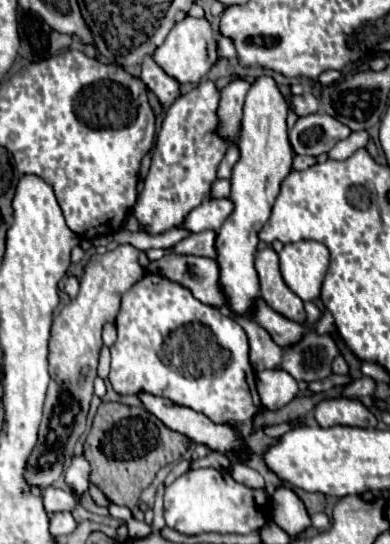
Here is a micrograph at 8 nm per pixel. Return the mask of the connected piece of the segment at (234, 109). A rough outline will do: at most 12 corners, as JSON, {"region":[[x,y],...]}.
{"region":[[247,80],[221,90],[217,136],[231,140],[241,132]]}

